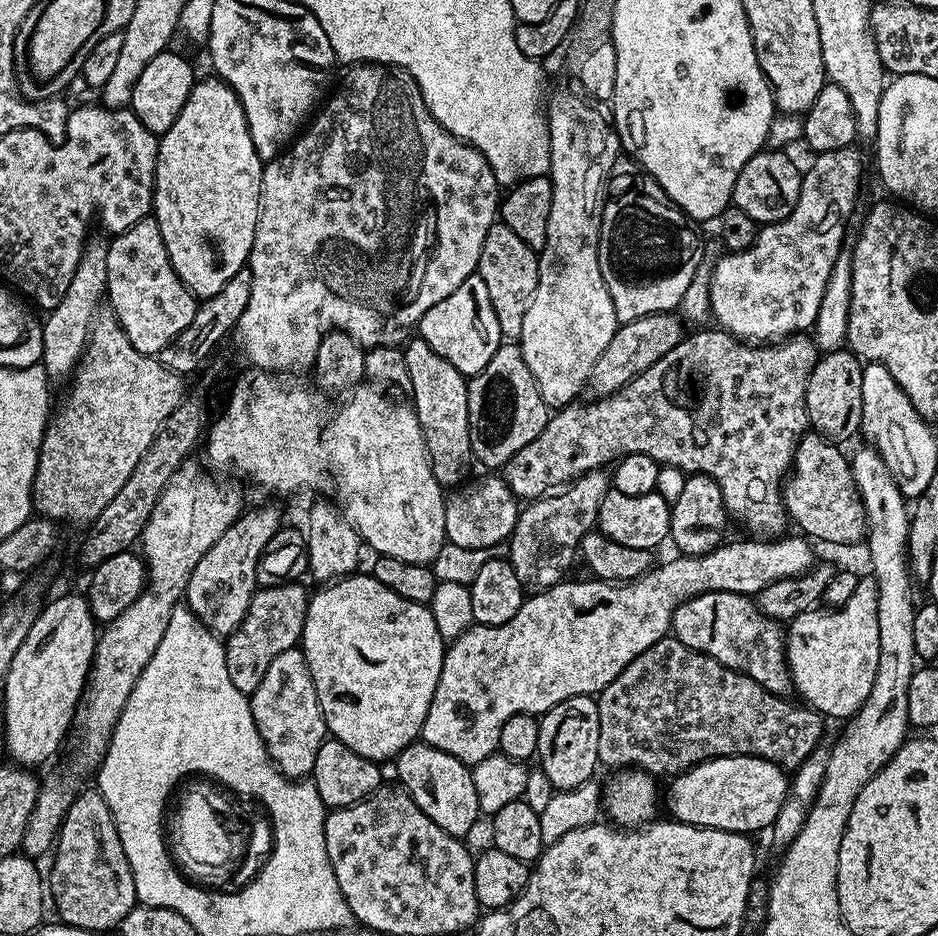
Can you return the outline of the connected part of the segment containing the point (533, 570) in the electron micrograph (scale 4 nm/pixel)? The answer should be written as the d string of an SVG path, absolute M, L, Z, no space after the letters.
M603 471L585 472L571 484L521 507L520 517L507 541L507 559L511 560L525 593L544 592L569 575L568 567L572 559L577 559L580 539L596 528L596 514L609 490L610 480Z

